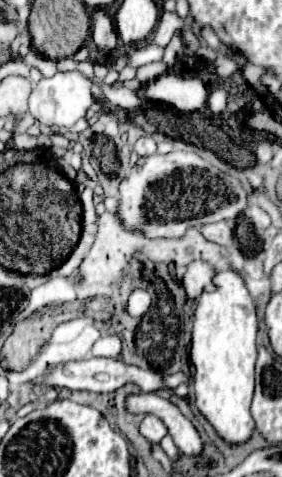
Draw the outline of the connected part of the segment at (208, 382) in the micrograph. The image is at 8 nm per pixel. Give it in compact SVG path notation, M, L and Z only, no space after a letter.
M217 270L213 276L215 290L203 292L195 298L197 306L193 312L191 352L189 362L193 364L193 390L199 412L213 424L219 436L231 444L249 440L255 430L249 406L253 398L253 368L257 360L257 310L253 298L235 270Z

